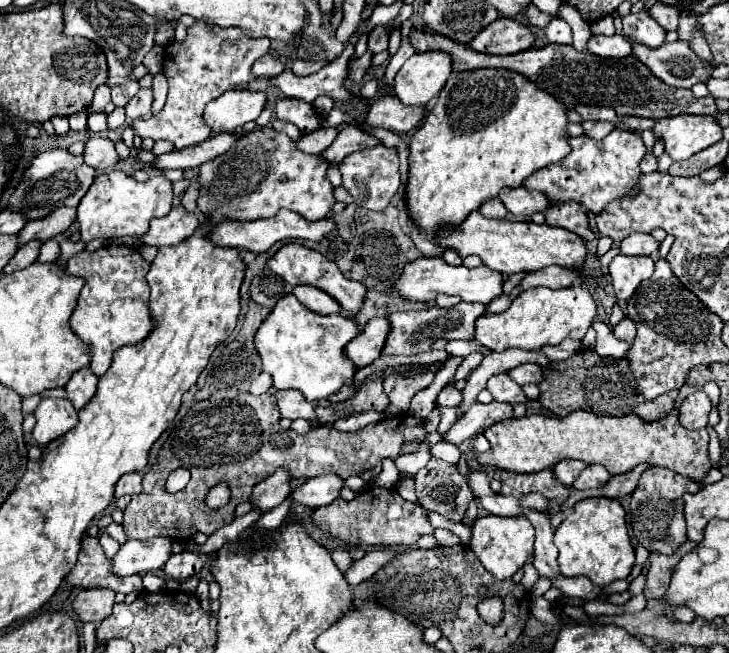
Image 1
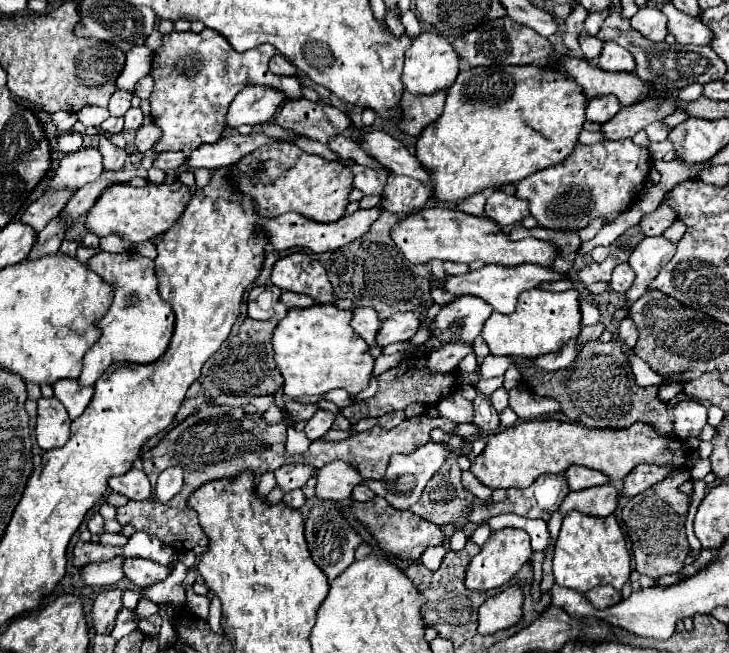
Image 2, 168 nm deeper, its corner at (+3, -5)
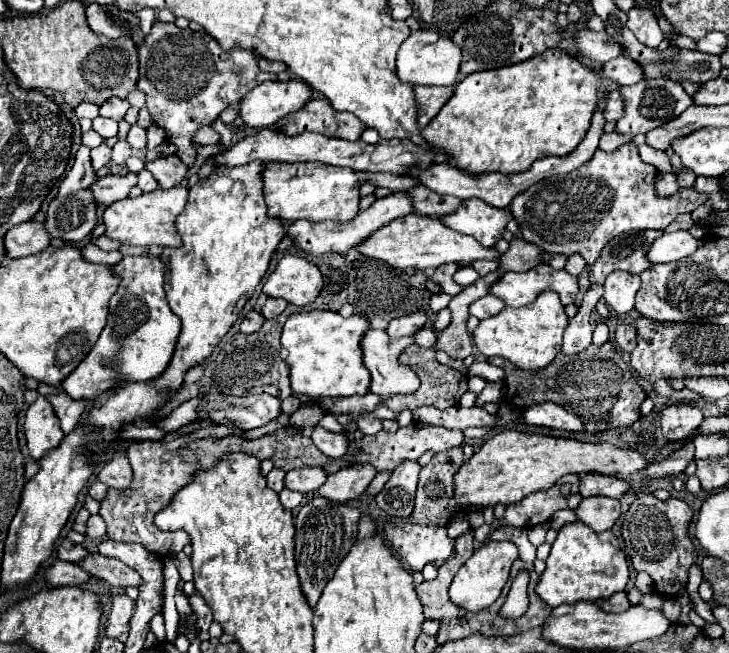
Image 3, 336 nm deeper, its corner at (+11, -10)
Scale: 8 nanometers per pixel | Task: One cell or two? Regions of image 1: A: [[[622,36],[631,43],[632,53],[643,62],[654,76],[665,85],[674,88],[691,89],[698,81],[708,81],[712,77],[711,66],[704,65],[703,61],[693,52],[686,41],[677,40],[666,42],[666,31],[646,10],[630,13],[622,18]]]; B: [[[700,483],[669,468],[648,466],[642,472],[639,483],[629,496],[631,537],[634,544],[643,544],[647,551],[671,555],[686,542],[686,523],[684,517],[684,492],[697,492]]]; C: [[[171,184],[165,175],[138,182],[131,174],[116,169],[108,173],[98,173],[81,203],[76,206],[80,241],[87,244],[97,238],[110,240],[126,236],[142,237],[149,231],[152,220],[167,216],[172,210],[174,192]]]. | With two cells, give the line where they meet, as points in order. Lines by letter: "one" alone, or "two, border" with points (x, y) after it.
A: two, border (665, 42), (653, 48), (640, 43), (631, 44)
B: one
C: one

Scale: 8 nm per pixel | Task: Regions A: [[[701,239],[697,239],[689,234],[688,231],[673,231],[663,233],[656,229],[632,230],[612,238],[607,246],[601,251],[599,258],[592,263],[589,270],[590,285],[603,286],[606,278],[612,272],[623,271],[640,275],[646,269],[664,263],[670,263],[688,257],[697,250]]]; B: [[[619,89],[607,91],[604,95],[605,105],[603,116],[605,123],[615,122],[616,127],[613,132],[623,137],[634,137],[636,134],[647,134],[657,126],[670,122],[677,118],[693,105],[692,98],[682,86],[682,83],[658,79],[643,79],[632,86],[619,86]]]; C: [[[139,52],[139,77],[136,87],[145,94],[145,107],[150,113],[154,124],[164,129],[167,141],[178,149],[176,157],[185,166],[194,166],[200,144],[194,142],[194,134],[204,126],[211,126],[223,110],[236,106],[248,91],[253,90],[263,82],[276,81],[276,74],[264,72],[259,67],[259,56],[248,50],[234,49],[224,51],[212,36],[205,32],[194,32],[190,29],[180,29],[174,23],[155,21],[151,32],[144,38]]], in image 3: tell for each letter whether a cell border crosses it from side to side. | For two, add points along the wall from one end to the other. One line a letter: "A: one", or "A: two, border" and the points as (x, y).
A: two, border (663, 233), (648, 246), (645, 252), (644, 256), (653, 264)
B: two, border (619, 89), (618, 93), (623, 103), (623, 109), (616, 122)
C: one

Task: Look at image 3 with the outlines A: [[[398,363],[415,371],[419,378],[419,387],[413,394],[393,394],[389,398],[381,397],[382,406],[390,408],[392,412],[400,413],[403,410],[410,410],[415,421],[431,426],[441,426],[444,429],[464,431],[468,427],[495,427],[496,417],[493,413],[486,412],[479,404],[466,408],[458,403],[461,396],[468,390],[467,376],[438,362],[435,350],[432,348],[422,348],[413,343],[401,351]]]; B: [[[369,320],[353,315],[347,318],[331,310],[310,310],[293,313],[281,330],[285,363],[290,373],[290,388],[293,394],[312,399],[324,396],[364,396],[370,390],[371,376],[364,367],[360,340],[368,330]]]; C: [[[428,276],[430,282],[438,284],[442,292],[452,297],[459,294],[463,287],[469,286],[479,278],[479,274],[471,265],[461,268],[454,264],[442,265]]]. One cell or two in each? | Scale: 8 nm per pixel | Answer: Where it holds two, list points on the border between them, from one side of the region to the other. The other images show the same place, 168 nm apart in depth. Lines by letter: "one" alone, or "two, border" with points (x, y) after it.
A: two, border (458, 403), (445, 408), (421, 405), (412, 411)
B: one
C: two, border (458, 267), (452, 274), (452, 278), (463, 286)

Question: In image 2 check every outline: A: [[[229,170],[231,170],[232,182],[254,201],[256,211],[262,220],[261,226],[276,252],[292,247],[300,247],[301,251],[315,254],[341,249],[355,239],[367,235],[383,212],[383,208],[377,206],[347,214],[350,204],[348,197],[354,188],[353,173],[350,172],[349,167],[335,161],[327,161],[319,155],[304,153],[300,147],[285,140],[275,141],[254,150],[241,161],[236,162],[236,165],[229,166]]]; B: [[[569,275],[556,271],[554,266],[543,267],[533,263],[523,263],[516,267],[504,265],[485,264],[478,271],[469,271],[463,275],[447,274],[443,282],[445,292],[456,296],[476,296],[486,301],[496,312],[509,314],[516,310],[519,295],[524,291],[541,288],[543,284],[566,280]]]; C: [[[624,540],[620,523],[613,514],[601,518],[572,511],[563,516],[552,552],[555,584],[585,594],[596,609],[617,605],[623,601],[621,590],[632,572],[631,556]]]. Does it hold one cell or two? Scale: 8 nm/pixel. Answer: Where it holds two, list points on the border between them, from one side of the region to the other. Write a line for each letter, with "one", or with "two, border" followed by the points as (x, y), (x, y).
A: two, border (346, 214), (333, 222), (324, 223), (310, 219), (299, 212), (288, 211), (262, 221)
B: one
C: two, border (620, 590), (609, 584), (598, 585), (588, 590), (585, 594)

